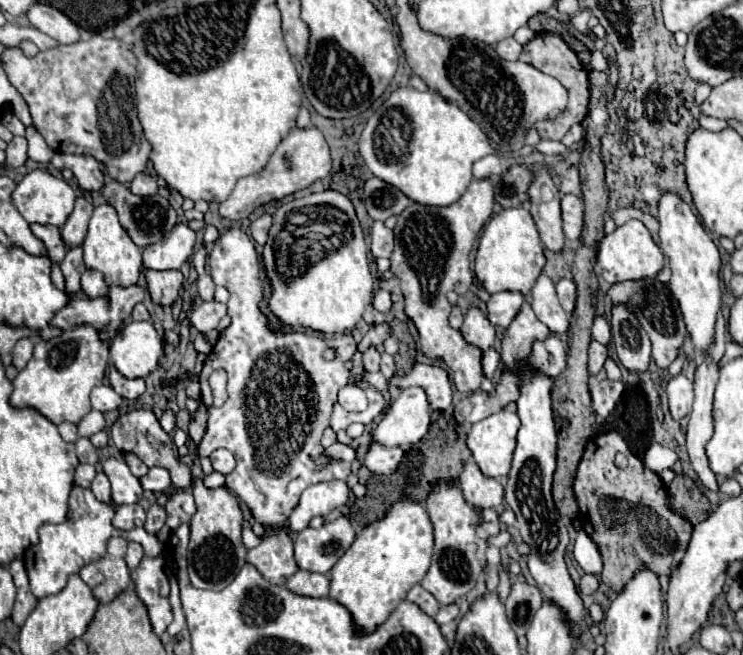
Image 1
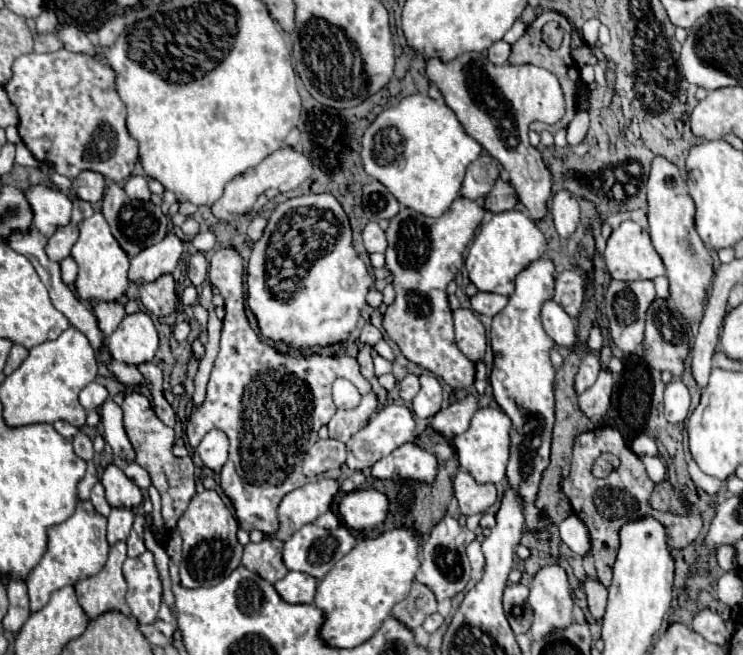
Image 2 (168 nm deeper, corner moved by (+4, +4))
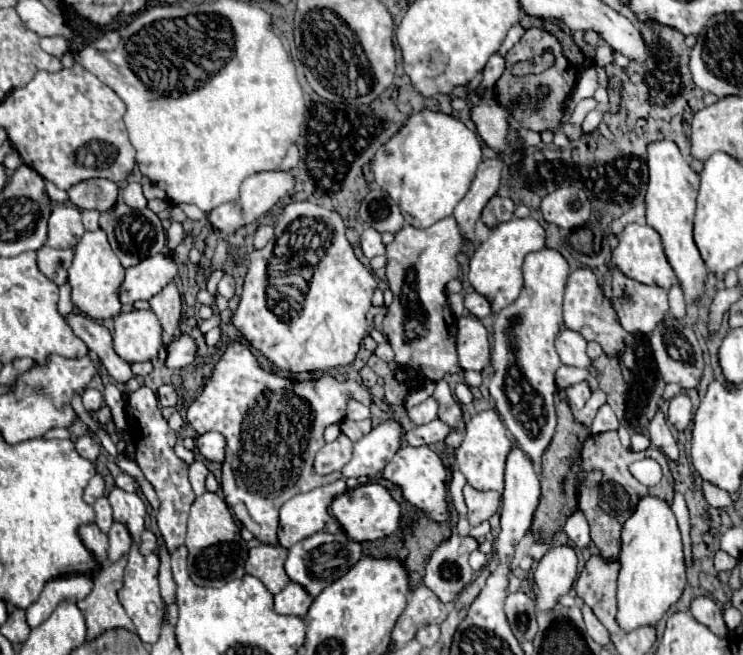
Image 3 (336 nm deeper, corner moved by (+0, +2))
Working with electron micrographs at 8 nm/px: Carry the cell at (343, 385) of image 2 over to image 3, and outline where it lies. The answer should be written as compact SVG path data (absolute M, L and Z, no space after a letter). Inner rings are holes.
M349 401L349 407L347 407L347 419L351 421L363 421L363 419L369 419L369 407L357 403L357 401Z

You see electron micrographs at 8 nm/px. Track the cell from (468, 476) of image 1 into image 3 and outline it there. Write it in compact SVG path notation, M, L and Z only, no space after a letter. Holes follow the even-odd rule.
M469 483L463 487L463 497L465 497L465 505L467 505L467 517L471 527L477 527L479 523L491 519L499 505L501 505L501 497L495 491L479 491L473 489Z

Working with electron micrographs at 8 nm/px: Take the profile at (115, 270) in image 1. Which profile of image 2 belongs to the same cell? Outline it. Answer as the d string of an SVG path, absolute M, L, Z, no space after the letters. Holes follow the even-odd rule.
M95 211L93 217L85 219L81 223L79 231L81 231L79 239L73 245L73 249L71 249L71 257L79 265L79 277L75 281L79 297L87 299L87 301L119 299L127 291L127 287L129 287L129 279L127 279L129 257L127 257L127 253L121 249L117 239L111 235L109 223L105 221L101 211Z

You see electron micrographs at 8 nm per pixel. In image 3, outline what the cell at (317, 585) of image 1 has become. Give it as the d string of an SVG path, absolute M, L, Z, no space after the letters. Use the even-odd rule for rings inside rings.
M289 583L281 593L275 595L275 611L279 615L295 615L303 619L311 607L311 601L313 599L301 585Z

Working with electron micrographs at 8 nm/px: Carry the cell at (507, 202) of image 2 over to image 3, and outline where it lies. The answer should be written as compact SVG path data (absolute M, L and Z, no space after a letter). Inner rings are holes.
M499 195L491 197L489 203L485 205L483 213L481 213L481 221L493 229L497 227L499 223L505 223L505 221L511 221L513 219L513 211L515 211L515 205L511 199L503 199Z

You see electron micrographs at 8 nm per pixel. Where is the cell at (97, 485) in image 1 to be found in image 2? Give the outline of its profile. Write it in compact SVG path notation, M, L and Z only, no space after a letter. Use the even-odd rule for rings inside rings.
M97 481L95 483L95 487L93 487L93 491L91 491L91 503L93 503L93 507L101 513L101 515L109 515L109 511L111 511L111 505L107 503L107 499L105 499L105 487L101 485L101 481Z

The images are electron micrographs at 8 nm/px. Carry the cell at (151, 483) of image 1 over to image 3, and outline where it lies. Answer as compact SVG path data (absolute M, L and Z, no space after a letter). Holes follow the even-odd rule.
M127 473L117 475L117 477L115 477L115 485L117 485L119 489L123 489L123 491L129 491L129 493L133 493L133 491L139 489L139 485L135 483L135 479L133 479L131 475L127 475Z

